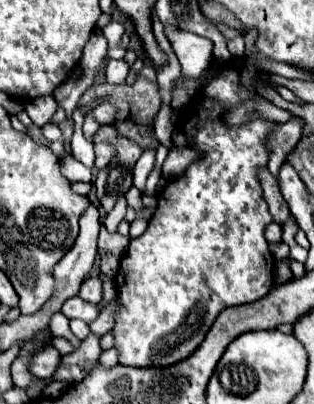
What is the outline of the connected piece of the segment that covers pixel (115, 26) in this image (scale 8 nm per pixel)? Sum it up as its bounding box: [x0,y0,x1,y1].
[103,20,125,66]

